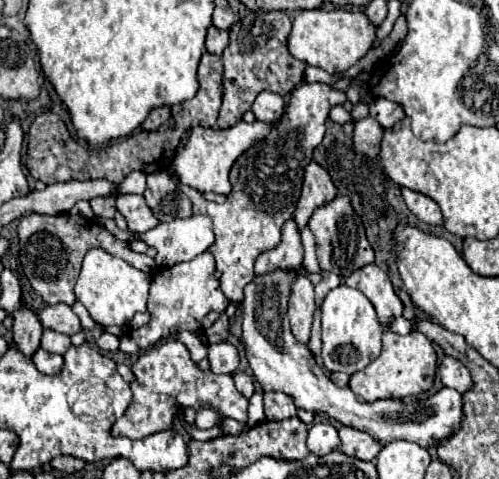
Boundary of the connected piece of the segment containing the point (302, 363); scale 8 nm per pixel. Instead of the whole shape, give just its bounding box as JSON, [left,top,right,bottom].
[243,271,463,447]

